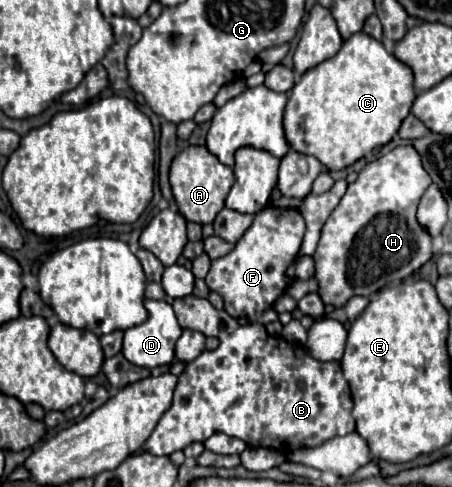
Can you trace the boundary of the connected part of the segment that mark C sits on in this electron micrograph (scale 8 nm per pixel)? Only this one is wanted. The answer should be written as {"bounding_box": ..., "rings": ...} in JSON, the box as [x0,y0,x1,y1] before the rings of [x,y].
{"bounding_box":[284,32,414,172],"rings":[[[358,32],[344,40],[334,58],[308,70],[290,90],[284,110],[288,146],[318,158],[330,172],[344,170],[394,138],[402,120],[410,114],[414,98],[412,70],[388,54],[382,42]]]}

